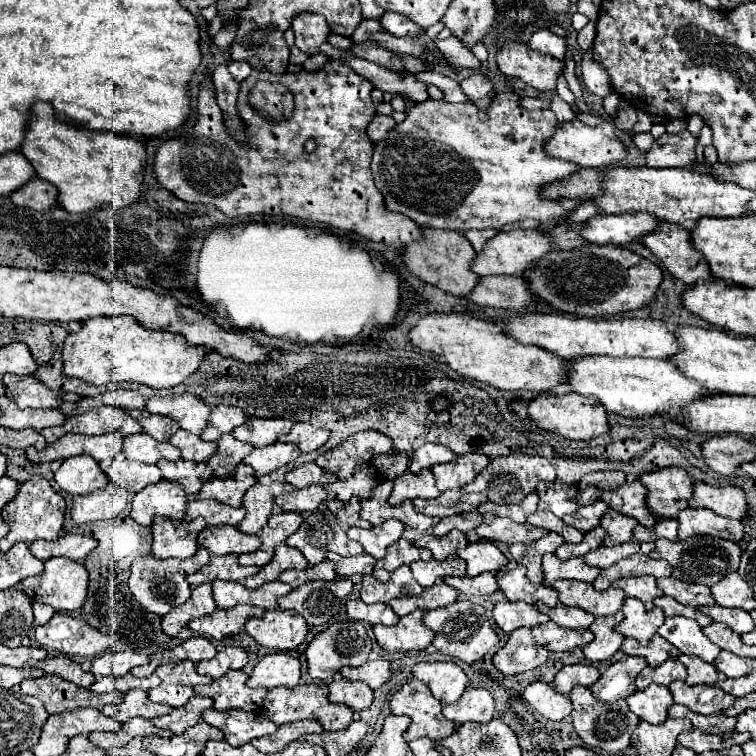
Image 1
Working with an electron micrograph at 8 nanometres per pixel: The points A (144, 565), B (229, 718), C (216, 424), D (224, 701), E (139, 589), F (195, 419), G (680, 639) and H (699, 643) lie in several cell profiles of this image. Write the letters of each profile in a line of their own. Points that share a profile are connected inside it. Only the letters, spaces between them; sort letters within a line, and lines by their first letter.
A E
B
C
D
F
G H

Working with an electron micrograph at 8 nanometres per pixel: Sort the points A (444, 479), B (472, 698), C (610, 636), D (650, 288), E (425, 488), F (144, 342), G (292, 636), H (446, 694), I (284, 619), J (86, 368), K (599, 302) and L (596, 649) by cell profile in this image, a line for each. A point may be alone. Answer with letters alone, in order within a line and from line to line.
A
B
C L
D K
E
F J
G I
H

